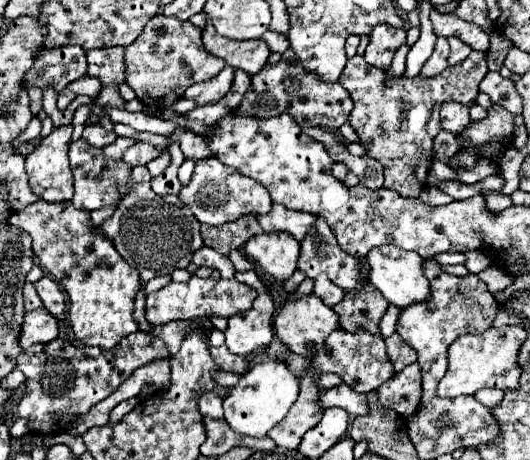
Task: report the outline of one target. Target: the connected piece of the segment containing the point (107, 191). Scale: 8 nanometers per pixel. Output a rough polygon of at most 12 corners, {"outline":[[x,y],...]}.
{"outline":[[70,143],[74,207],[118,207],[132,167]]}

